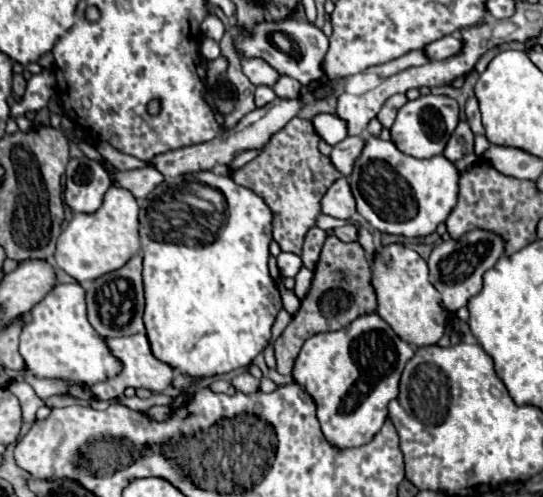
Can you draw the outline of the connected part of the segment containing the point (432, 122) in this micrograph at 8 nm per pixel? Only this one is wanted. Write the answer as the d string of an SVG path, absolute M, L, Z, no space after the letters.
M425 95L417 97L415 101L407 101L393 123L391 131L391 141L399 151L405 155L411 155L415 159L429 159L435 155L443 153L443 147L447 145L447 139L455 131L459 121L459 107L457 101L447 97L447 95Z

